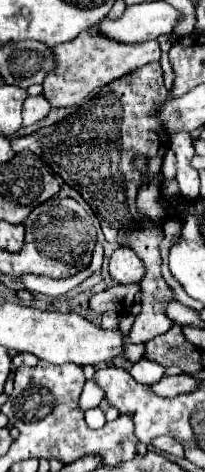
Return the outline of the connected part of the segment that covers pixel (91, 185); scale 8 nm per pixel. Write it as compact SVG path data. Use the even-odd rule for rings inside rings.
M160 63L144 65L144 69L128 73L128 77L120 77L120 81L108 83L104 89L100 89L98 95L94 95L88 103L78 107L74 115L28 135L30 147L24 149L38 155L52 167L54 173L58 171L58 175L70 187L78 189L78 193L100 219L106 241L116 241L134 249L136 255L144 261L146 275L140 281L142 311L136 315L130 331L132 343L146 343L172 327L172 321L164 309L174 301L174 291L160 273L160 241L164 239L162 219L148 221L148 217L144 217L136 209L138 189L146 181L158 179L162 157L168 151L170 137L154 119L154 111L168 97L170 93L164 89ZM136 153L144 153L148 157L146 173L134 171L132 157Z

